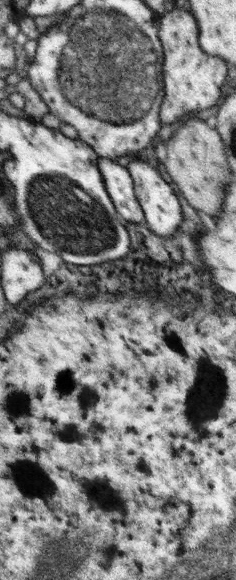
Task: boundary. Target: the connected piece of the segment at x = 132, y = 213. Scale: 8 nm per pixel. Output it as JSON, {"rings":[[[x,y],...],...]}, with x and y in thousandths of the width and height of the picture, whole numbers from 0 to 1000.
{"rings":[[[458,272],[419,274],[419,293],[432,298],[441,319],[453,321],[453,331],[470,338],[470,348],[483,350],[487,362],[500,362],[508,372],[525,374],[534,383],[585,388],[614,388],[614,378],[602,374],[602,364],[568,343],[559,333],[559,310],[542,305],[530,288],[508,288],[492,278]]]}

